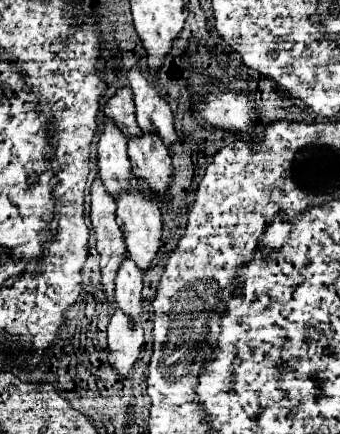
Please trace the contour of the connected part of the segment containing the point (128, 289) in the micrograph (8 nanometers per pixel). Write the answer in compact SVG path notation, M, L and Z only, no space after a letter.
M126 255L116 275L116 303L132 321L140 321L138 317L142 309L140 291L142 291L142 271L138 271L130 255Z

